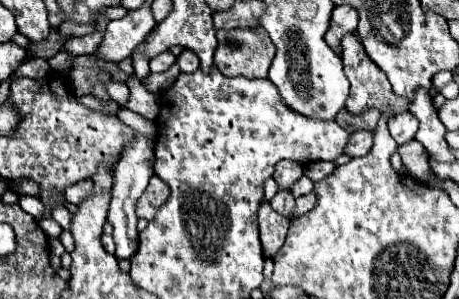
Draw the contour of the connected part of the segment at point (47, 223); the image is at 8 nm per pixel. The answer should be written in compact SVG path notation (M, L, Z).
M53 218L39 219L38 226L44 230L49 238L58 238L62 232L62 228Z

